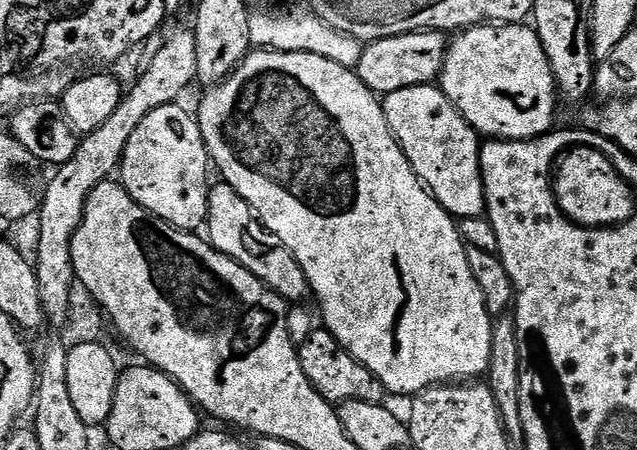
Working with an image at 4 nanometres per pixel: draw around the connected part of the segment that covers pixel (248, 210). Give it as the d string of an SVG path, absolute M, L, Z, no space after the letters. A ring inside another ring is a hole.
M219 181L210 186L205 229L210 230L210 245L248 268L248 272L252 272L264 285L277 292L287 304L301 303L301 298L310 294L308 280L290 249L282 245L276 235L267 231L252 207L226 182Z

